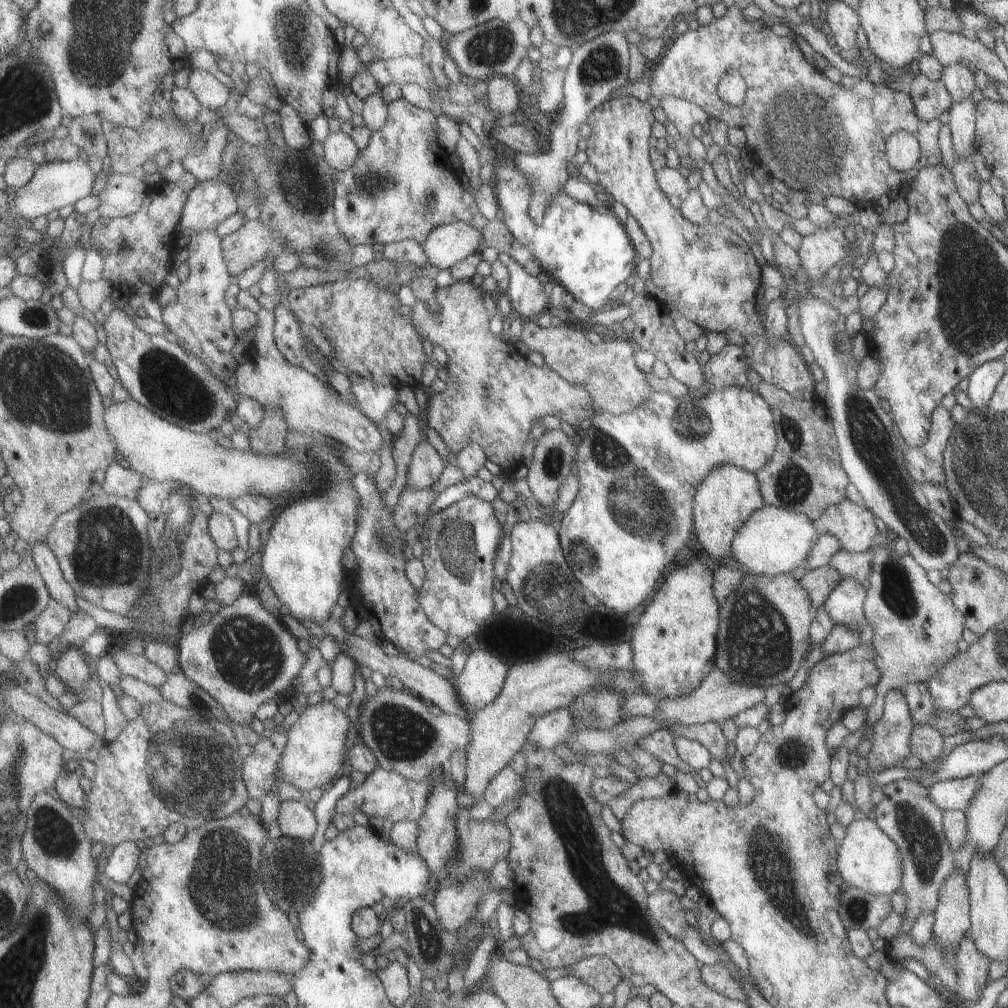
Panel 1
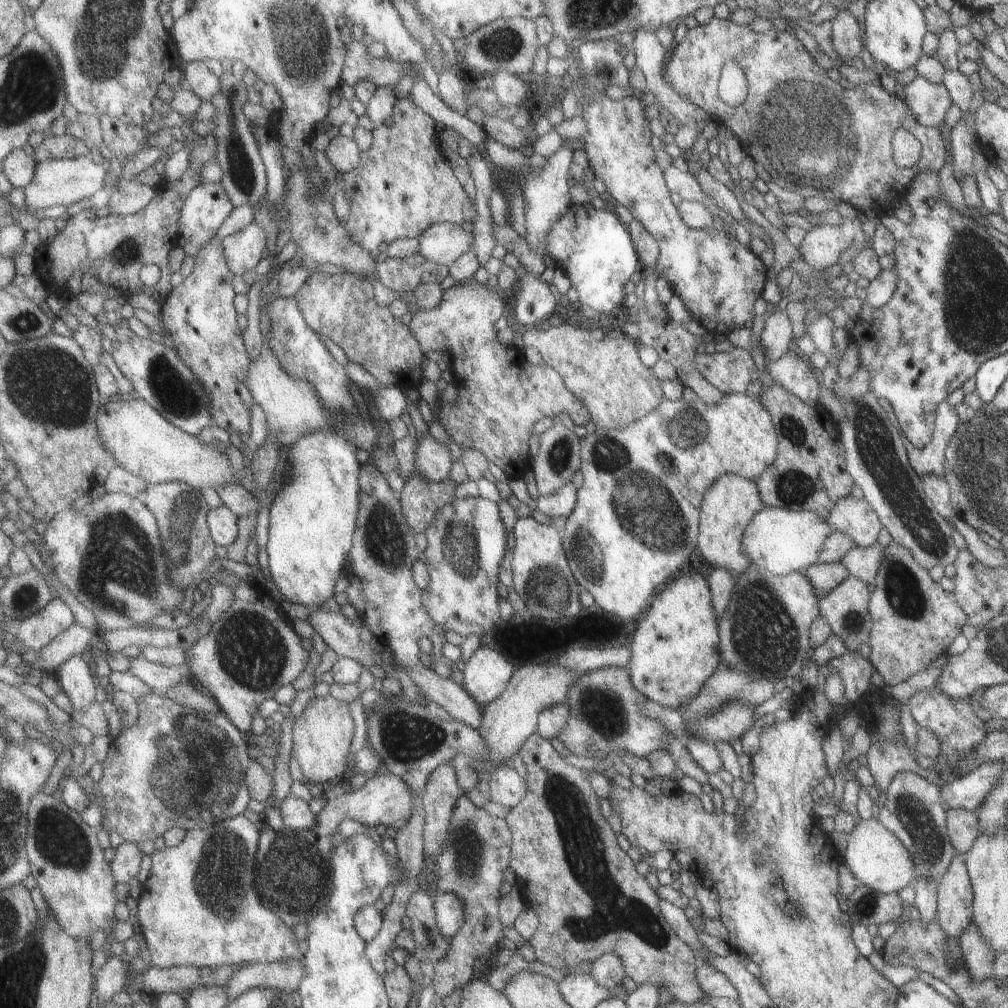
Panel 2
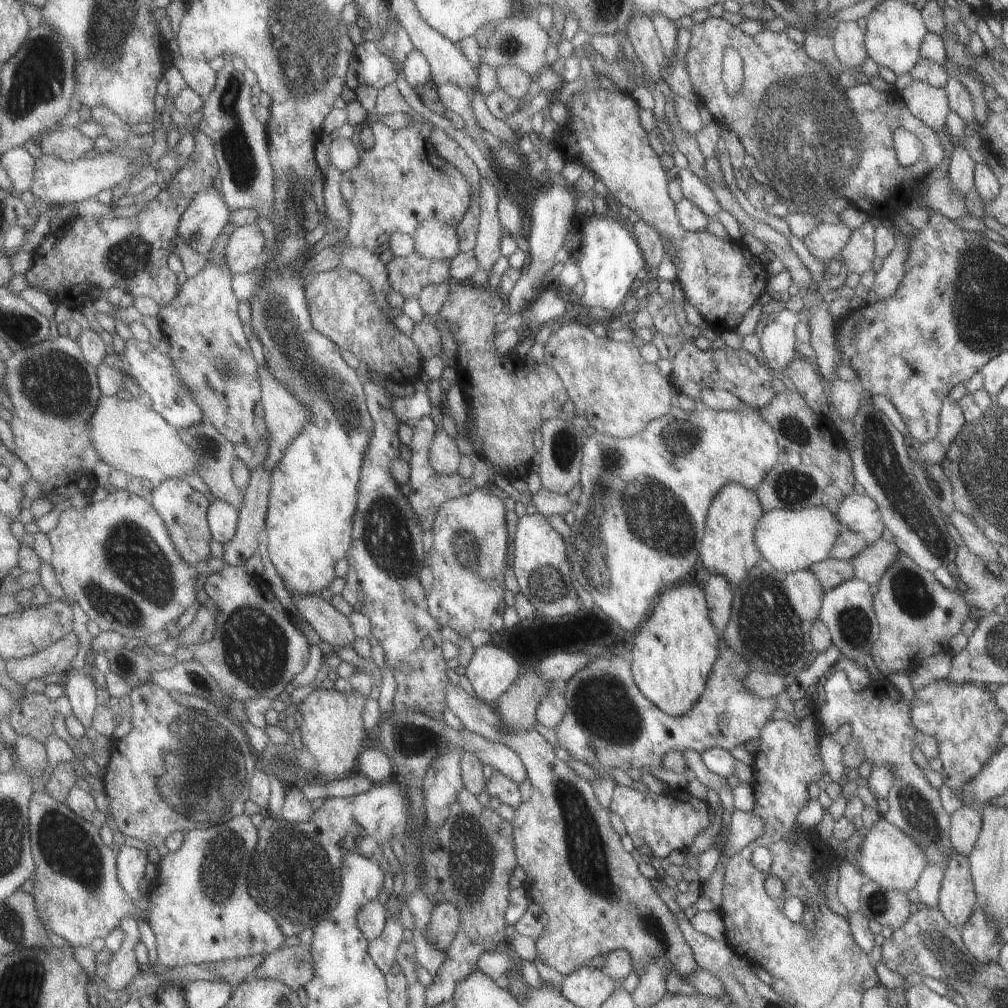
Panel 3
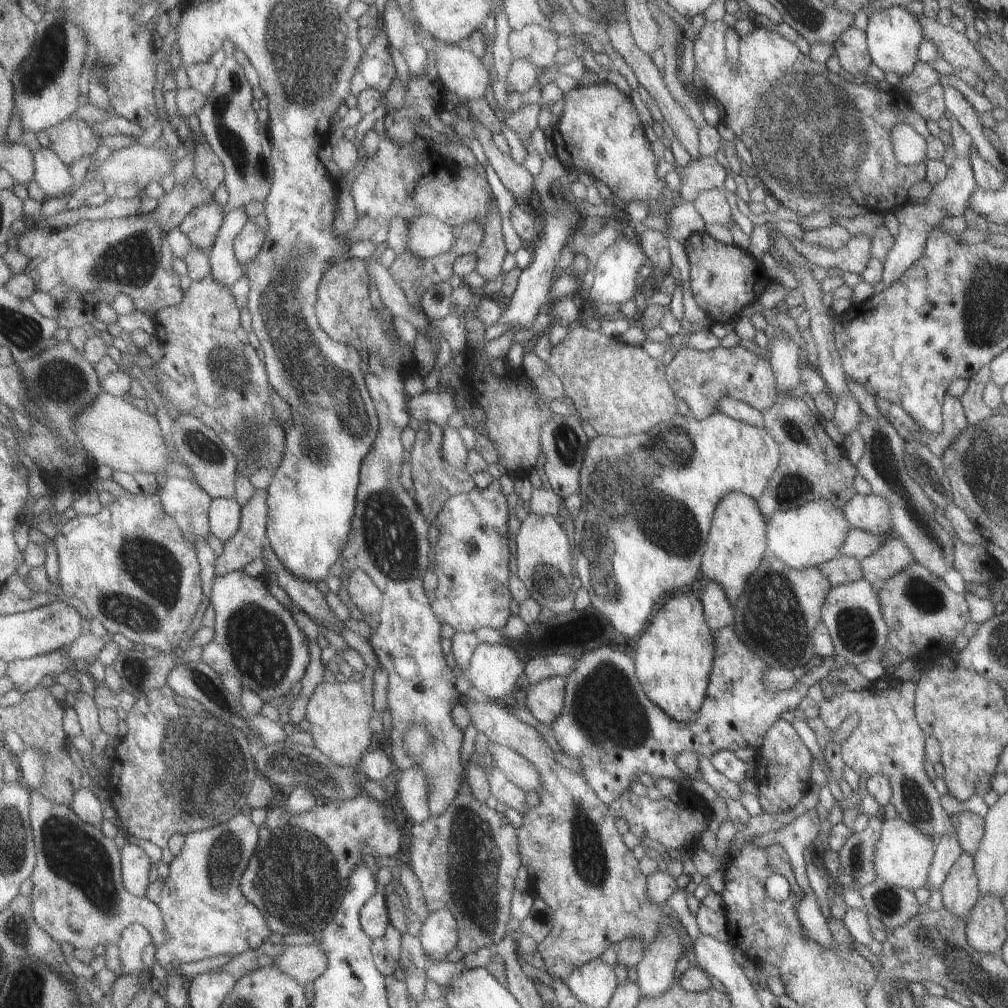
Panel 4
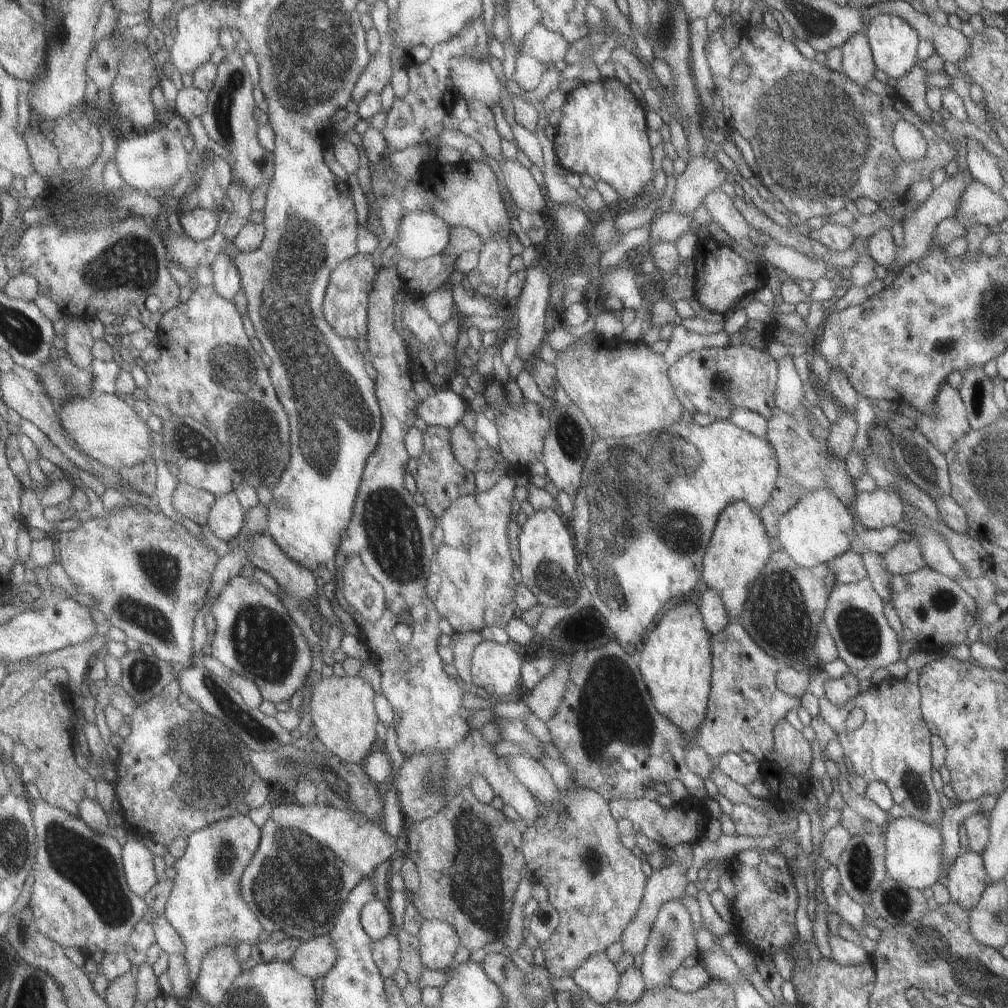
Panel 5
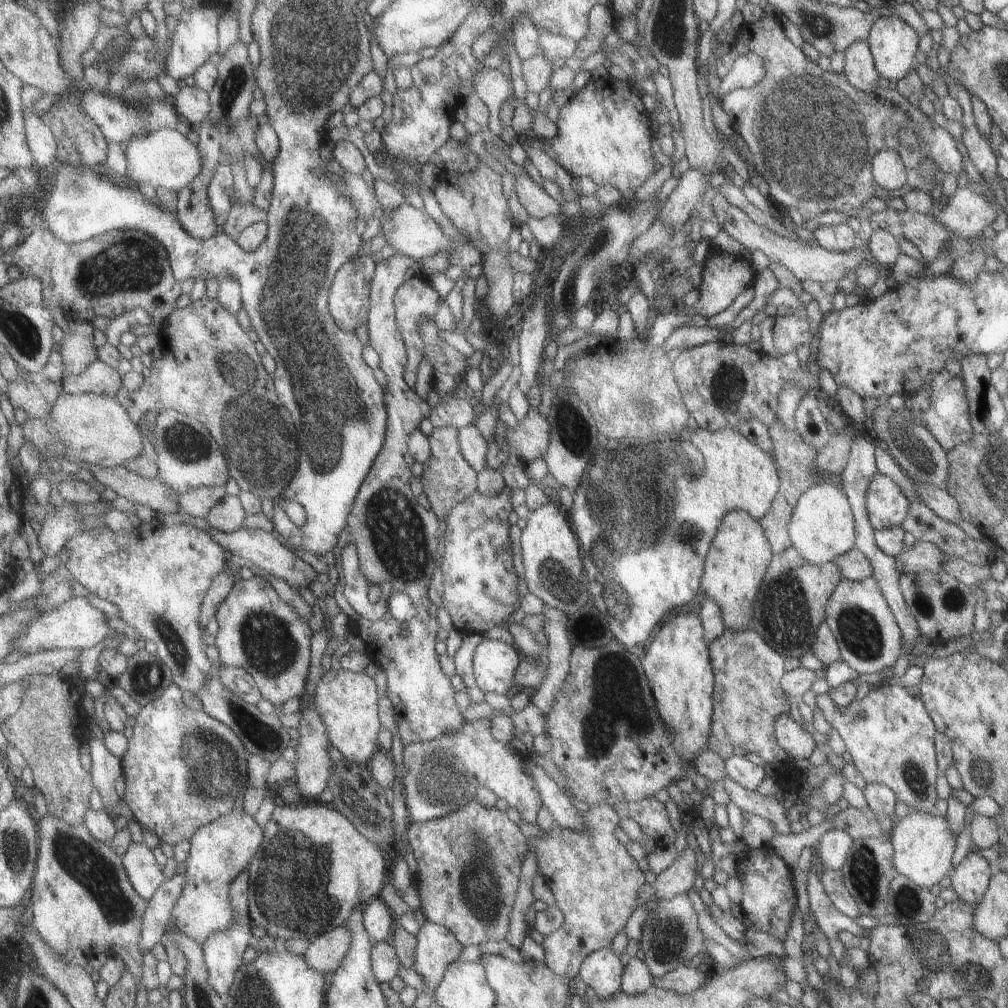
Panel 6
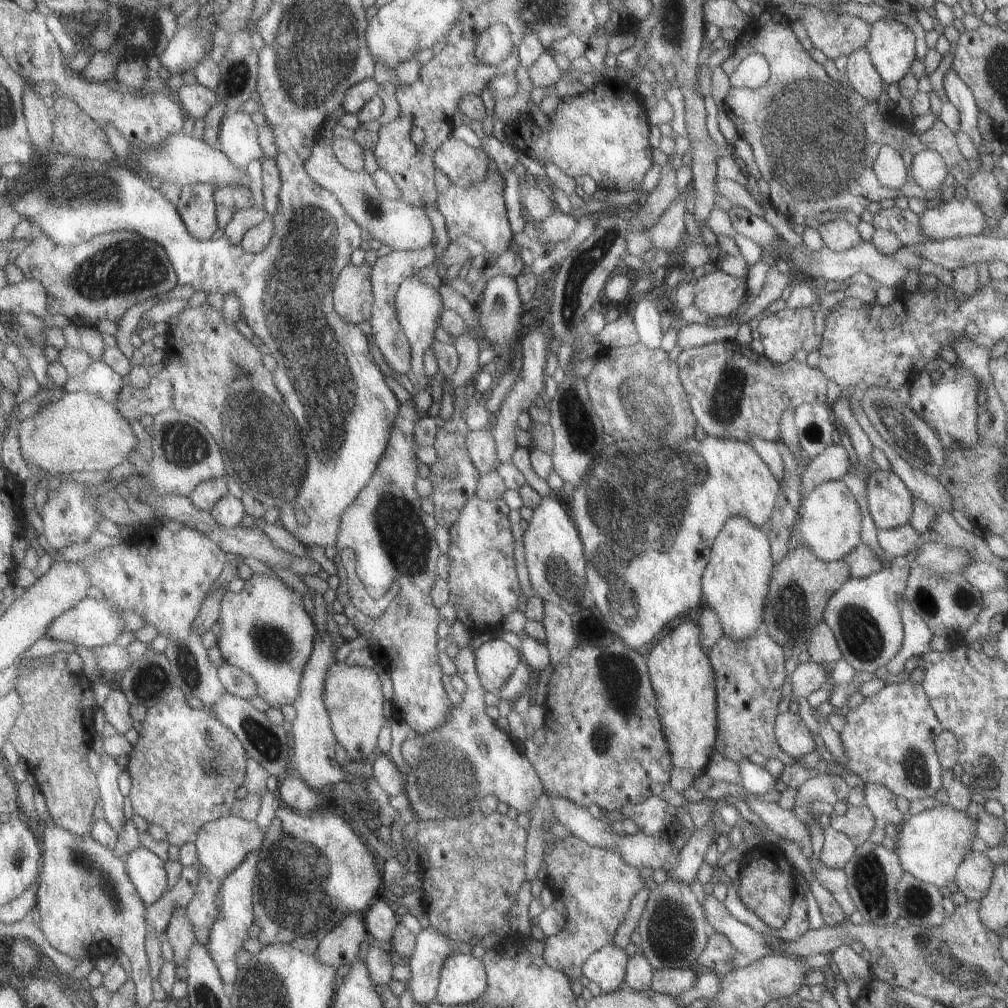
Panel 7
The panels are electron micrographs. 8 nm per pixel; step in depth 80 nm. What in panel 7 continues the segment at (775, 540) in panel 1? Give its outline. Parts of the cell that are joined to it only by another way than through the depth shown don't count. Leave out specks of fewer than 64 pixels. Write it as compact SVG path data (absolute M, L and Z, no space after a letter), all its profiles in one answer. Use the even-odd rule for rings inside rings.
M831 479L816 486L804 499L799 502L797 516L794 522L793 531L800 536L802 546L811 549L811 552L822 561L832 561L841 559L852 548L860 543L860 525L862 524L862 514L860 513L858 502L843 484L841 479Z

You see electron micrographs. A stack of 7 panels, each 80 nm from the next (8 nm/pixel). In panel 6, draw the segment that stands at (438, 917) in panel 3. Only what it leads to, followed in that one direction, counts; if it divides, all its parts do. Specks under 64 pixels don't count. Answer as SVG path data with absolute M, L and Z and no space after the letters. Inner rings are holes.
M424 920L420 931L416 934L418 945L416 946L414 970L424 978L424 991L436 992L446 975L447 967L459 959L463 952L463 944L450 928L433 921Z

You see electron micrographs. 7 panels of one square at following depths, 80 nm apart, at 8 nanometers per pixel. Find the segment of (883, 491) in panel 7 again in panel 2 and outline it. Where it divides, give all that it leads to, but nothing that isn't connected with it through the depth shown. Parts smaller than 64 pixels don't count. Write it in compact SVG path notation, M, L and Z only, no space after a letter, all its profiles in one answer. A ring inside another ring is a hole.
M850 494L839 499L823 520L832 532L842 532L857 547L875 543L882 526L872 506Z

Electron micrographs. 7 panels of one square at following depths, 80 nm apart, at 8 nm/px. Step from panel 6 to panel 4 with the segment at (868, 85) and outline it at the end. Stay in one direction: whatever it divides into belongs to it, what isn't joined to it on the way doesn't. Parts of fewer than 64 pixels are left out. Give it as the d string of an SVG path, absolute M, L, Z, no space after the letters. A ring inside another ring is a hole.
M854 25L844 29L834 40L835 54L838 63L849 74L865 74L867 67L872 63L867 47L864 32Z

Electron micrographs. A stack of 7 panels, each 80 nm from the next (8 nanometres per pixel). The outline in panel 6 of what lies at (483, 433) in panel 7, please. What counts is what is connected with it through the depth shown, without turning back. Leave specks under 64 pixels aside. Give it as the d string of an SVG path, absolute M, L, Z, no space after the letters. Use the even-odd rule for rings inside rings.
M475 425L460 427L458 437L463 456L470 462L470 465L478 473L487 470L487 455L490 443L479 432L479 428Z

